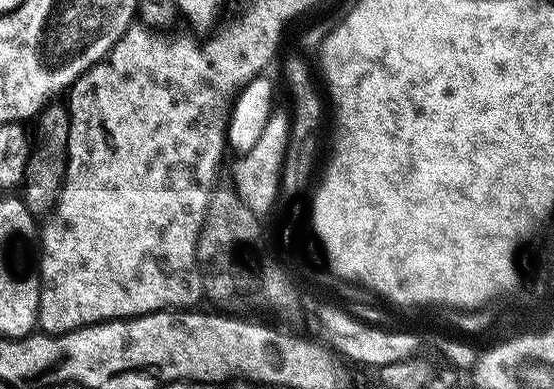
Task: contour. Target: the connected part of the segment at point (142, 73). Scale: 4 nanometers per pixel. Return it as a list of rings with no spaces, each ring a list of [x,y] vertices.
[[[134,23],[115,43],[115,47],[97,65],[93,65],[75,84],[67,90],[67,108],[69,111],[69,158],[65,172],[65,185],[57,200],[51,216],[44,222],[45,230],[40,230],[41,294],[37,323],[42,333],[70,333],[85,325],[97,325],[100,321],[116,321],[127,317],[142,317],[148,313],[162,311],[185,311],[203,297],[203,273],[197,270],[197,240],[209,210],[211,186],[214,184],[213,172],[225,153],[227,135],[221,132],[221,113],[217,109],[181,109],[181,45],[165,45],[165,35],[152,29],[146,29],[140,23]]]

